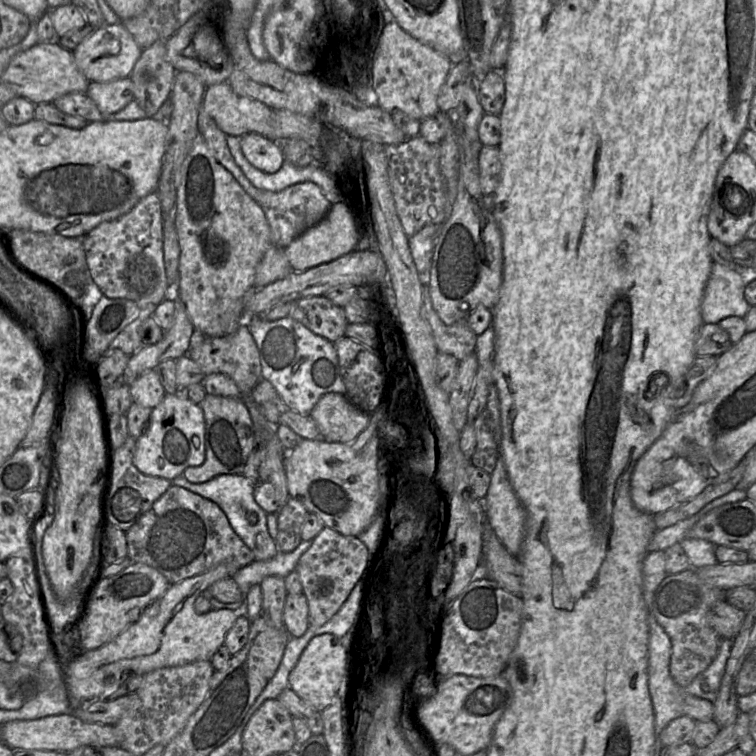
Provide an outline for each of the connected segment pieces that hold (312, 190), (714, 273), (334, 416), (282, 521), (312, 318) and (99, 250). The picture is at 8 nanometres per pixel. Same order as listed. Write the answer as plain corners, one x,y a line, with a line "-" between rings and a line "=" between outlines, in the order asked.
313,182
297,183
278,192
259,190
256,203
269,224
273,245
280,248
287,247
295,238
319,223
332,206
319,186
=
714,262
701,303
704,324
718,324
730,316
744,318
751,307
744,297
747,283
735,268
=
329,392
320,397
309,416
316,423
322,439
328,442
348,444
353,442
367,427
369,415
358,409
345,395
=
293,497
277,512
278,535
276,544
278,551
293,551
301,543
302,524
308,514
304,505
=
326,296
294,301
289,316
332,343
345,336
348,325
344,309
=
157,191
142,198
125,215
100,223
82,241
92,279
103,295
153,305
170,296
163,256
162,208

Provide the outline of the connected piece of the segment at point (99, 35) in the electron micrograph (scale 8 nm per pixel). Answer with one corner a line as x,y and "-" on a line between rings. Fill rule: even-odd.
118,23
96,28
72,53
78,69
89,82
109,82
128,77
142,51
123,24

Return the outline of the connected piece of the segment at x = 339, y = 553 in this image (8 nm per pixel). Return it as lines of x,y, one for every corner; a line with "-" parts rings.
325,526
312,540
295,567
309,606
309,625
322,626
341,608
369,562
366,545
357,536
345,536

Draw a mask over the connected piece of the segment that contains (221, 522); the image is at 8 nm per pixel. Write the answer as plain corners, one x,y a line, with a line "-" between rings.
175,485
153,503
125,536
127,557
155,568
170,584
203,574
221,563
241,569
255,560
216,503

